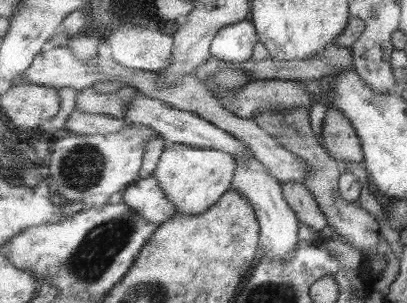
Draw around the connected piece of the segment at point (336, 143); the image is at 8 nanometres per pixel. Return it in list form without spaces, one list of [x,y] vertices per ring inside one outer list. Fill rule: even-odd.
[[[331,108],[323,126],[324,146],[343,166],[351,161],[364,165],[366,152],[354,122],[342,110]]]

